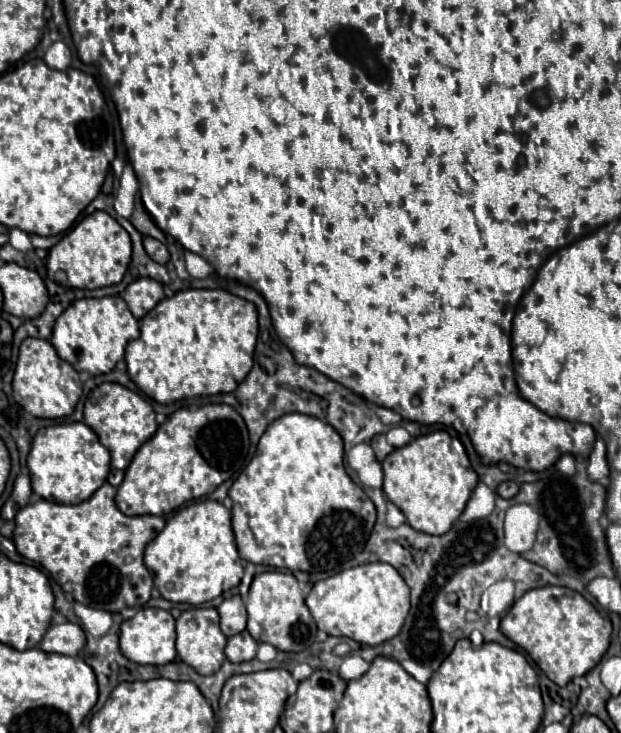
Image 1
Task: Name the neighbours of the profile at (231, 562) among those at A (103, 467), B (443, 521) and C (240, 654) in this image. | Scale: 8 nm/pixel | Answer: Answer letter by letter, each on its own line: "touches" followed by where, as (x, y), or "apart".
A: apart
B: apart
C: apart

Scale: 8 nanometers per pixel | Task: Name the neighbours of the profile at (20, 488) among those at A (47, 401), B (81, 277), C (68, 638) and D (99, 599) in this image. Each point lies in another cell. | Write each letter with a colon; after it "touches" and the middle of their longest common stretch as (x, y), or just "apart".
A: apart
B: apart
C: apart
D: touches (20, 509)

